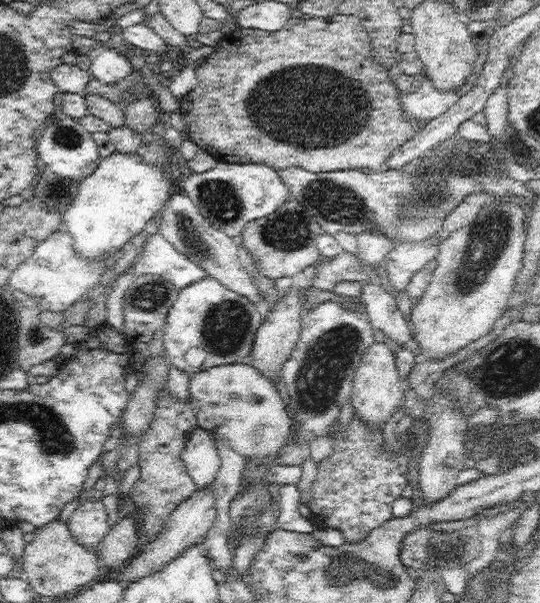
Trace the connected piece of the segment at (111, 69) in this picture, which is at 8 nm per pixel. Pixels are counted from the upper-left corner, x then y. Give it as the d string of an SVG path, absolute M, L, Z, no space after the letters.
M111 46L93 48L87 53L90 59L89 72L99 81L112 84L121 81L133 72L129 59Z

